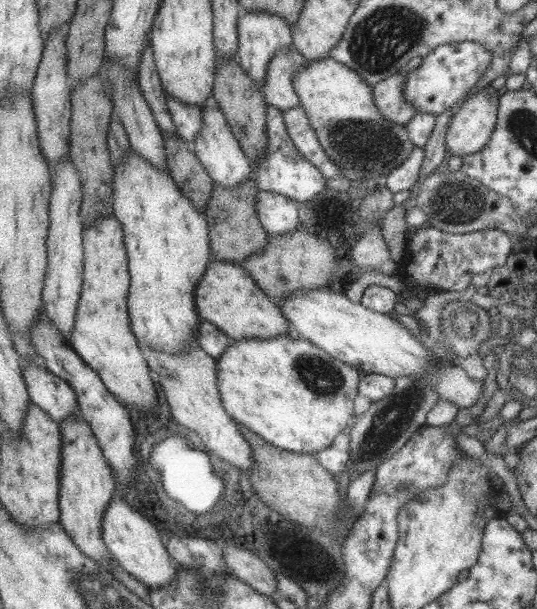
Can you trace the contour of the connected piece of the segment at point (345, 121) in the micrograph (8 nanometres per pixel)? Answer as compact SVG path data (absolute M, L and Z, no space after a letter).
M329 56L307 61L293 74L291 83L321 149L339 169L339 176L352 183L386 177L413 150L405 127L381 117L373 105L372 85Z

